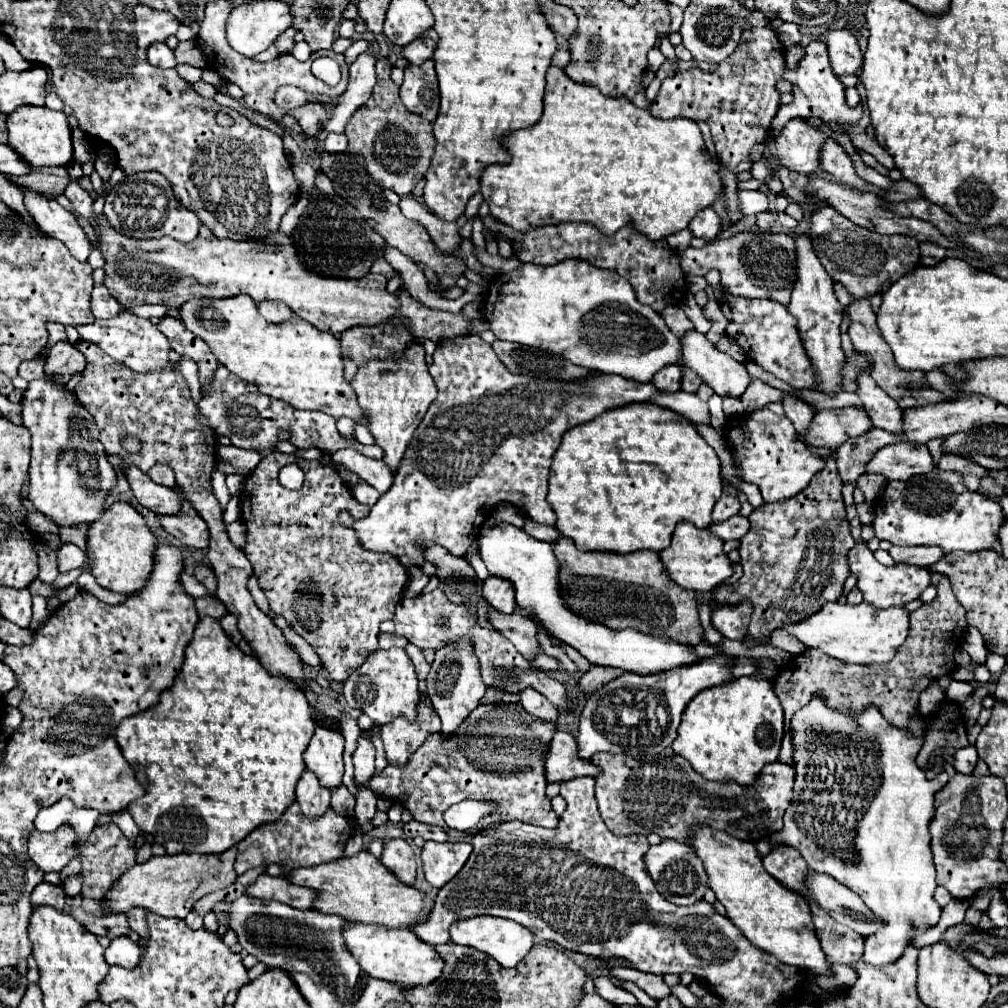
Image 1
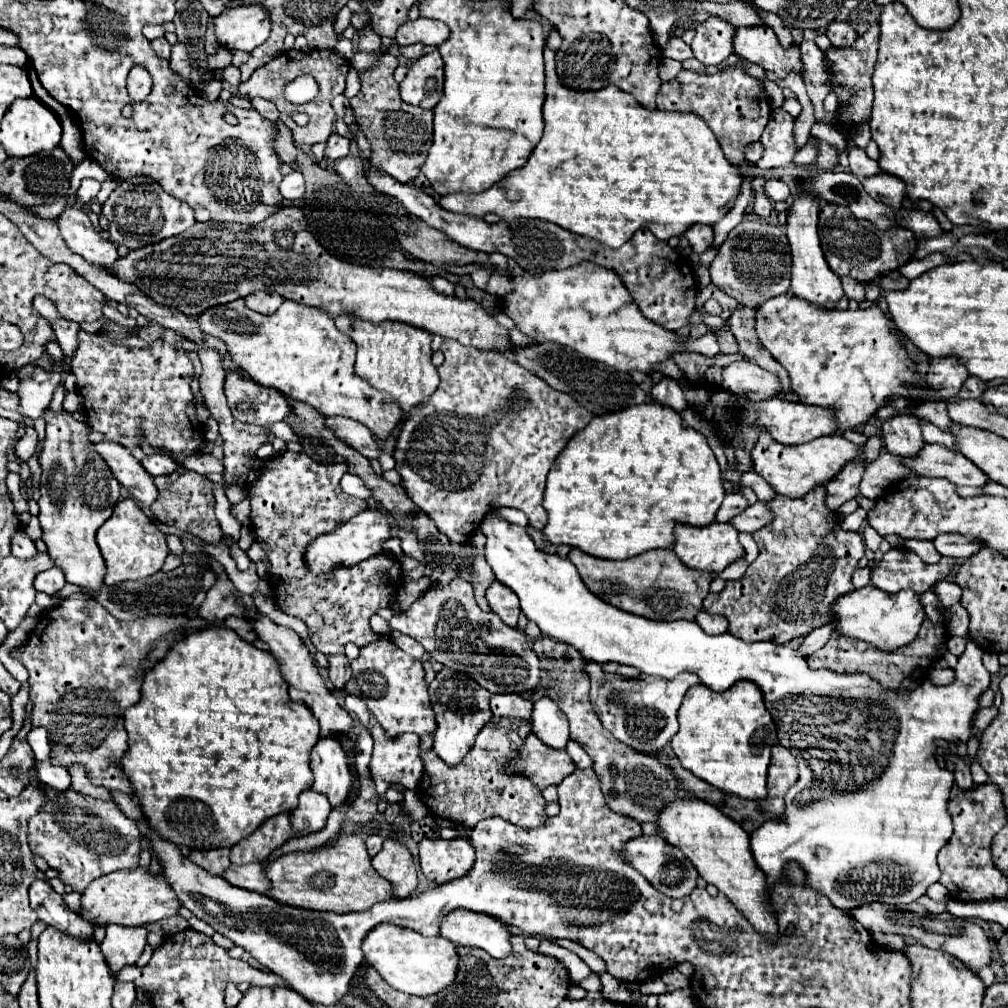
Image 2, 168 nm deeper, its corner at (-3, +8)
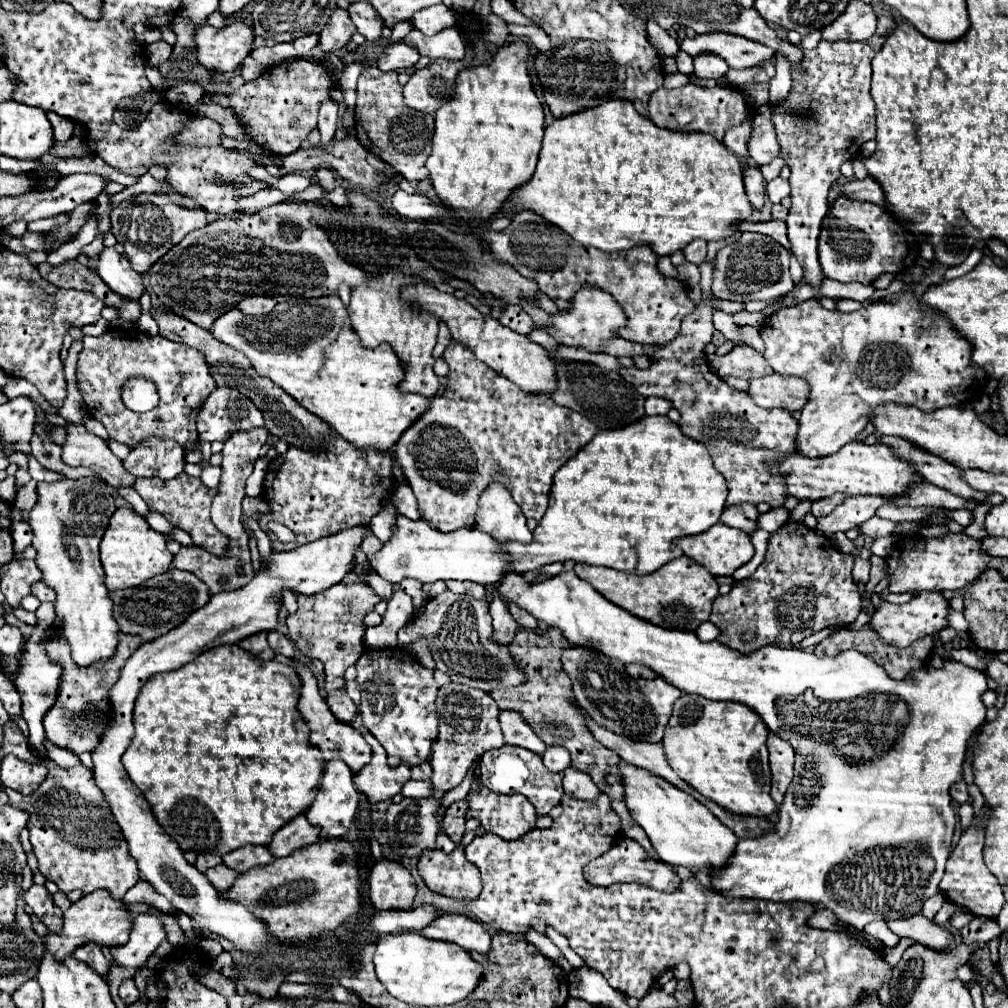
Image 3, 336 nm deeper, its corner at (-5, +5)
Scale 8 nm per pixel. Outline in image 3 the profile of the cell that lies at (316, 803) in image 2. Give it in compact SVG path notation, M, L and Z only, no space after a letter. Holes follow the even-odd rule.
M306 813L296 815L290 823L286 823L280 831L276 831L272 843L268 845L274 857L284 857L290 855L292 851L320 841L320 829L318 825L312 825L306 819Z

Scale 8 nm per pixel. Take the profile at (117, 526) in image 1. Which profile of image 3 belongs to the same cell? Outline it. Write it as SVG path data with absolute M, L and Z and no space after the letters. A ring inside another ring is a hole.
M130 507L116 509L116 513L110 517L108 529L100 543L100 557L102 557L102 567L106 573L106 587L110 591L144 585L148 579L168 571L172 563L172 555L166 547L166 539L160 533L156 533L146 523L146 519L140 517Z

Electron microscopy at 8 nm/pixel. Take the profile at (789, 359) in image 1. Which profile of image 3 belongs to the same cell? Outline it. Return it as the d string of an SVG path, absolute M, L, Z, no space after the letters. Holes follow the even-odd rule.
M900 293L888 301L878 301L878 303L870 303L868 307L862 307L854 313L842 313L842 311L828 311L820 305L818 299L808 299L808 301L802 301L798 305L792 305L792 307L782 307L778 309L768 321L766 325L762 327L764 333L762 339L764 339L764 345L766 345L766 351L764 351L764 357L766 361L770 363L770 367L776 371L776 373L782 373L782 375L798 375L802 377L808 385L810 385L810 395L808 395L808 401L802 409L802 415L800 415L800 433L798 433L798 445L796 449L808 457L822 457L822 455L832 455L836 453L840 447L844 447L846 443L850 441L856 441L856 437L860 435L860 431L870 423L872 419L872 411L878 409L880 405L884 403L896 403L896 405L916 405L920 411L926 411L926 413L932 413L936 409L942 409L944 405L962 405L970 399L974 399L982 389L984 389L984 383L986 383L986 377L984 377L984 371L982 369L976 369L976 365L972 365L970 357L968 357L968 341L964 341L964 337L956 337L956 333L952 333L952 329L948 329L948 321L932 321L930 319L932 313L928 313L928 309L920 309L920 301L910 295L910 293Z

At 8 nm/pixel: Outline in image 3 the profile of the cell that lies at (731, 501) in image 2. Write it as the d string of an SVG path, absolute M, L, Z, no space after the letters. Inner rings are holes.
M736 503L724 509L720 523L742 529L746 533L756 531L756 517L758 517L758 509L756 505L744 505L744 503Z

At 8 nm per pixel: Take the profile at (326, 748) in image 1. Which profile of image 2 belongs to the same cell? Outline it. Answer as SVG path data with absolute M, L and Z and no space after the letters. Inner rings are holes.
M320 738L312 750L310 766L314 772L312 790L324 794L332 808L344 804L348 800L352 776L342 746L334 738Z

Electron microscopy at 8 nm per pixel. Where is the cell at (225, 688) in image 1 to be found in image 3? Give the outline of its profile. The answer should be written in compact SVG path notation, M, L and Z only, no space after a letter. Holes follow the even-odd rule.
M220 645L210 651L204 651L194 661L186 663L184 667L180 667L176 671L156 673L154 677L150 677L144 683L144 687L136 699L136 707L134 707L136 733L134 733L132 743L128 745L126 753L122 755L122 763L128 771L130 779L134 781L134 785L148 799L152 813L156 815L162 829L180 845L182 851L224 855L224 853L230 853L244 845L268 845L272 841L272 835L282 825L286 825L292 817L296 817L298 813L306 811L312 805L312 801L316 797L314 793L318 789L318 779L324 769L324 759L322 759L322 751L310 743L310 729L296 709L298 697L300 697L300 679L290 665L282 665L278 661L264 661L264 659L254 657L252 653L240 649L238 645Z

